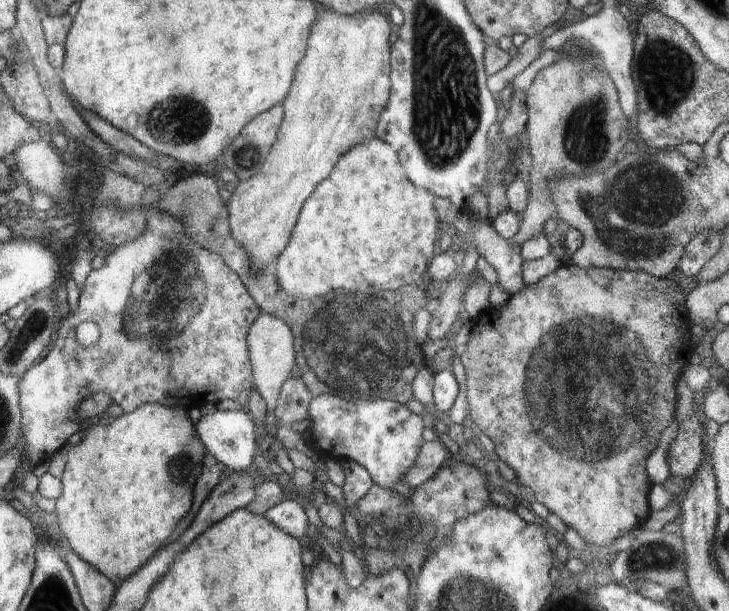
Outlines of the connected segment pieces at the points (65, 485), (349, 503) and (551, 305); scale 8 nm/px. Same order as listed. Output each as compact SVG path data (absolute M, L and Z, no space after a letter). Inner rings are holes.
M142 404L134 412L112 420L104 428L100 424L90 424L80 444L74 448L70 446L72 443L64 446L68 460L62 474L62 496L55 503L54 511L58 517L56 530L62 528L72 550L112 580L126 578L136 572L188 512L190 502L182 500L192 498L192 488L196 488L208 452L186 411L180 405Z
M352 460L340 461L342 468L344 468L344 498L347 508L350 510L368 494L368 490L374 484L370 473L366 472L366 468L362 468Z
M568 262L565 265L561 264L554 272L542 278L540 282L523 284L517 290L512 291L504 308L494 309L491 306L486 314L480 316L480 320L473 320L468 347L460 354L459 359L464 366L466 386L468 386L468 416L494 442L493 455L512 468L517 480L527 487L534 501L546 506L550 513L556 514L568 528L572 528L590 545L610 548L614 540L630 534L632 530L642 527L644 522L650 520L652 512L648 506L647 496L652 482L646 472L646 460L652 456L652 452L656 452L662 432L675 419L678 399L677 383L682 377L682 369L698 357L694 349L690 320L686 309L687 303L684 297L681 288L668 277L658 278L642 271L633 270L580 268L580 266ZM514 316L534 318L536 322L552 322L554 326L550 328L550 324L514 324Z

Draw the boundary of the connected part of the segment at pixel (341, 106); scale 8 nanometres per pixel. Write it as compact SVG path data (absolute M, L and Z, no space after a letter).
M372 9L370 12L362 10L362 12L356 12L356 14L338 14L334 10L320 10L318 16L316 16L316 22L312 26L312 32L310 32L310 38L308 38L308 48L306 48L306 56L300 60L300 64L296 66L296 76L292 80L292 88L284 100L284 120L280 124L280 132L276 136L276 142L272 144L272 150L264 162L264 166L260 168L260 172L252 176L252 178L247 178L246 180L240 181L235 184L234 192L231 194L230 200L227 202L227 207L229 210L229 223L230 230L232 231L232 238L240 243L240 248L244 248L246 256L248 256L248 264L252 268L252 272L264 272L265 269L272 269L274 262L277 260L278 256L284 252L284 248L288 246L288 241L290 240L292 228L296 224L296 218L298 218L298 212L304 204L304 200L314 192L314 188L328 178L328 174L332 172L334 164L338 162L338 158L348 152L352 146L366 142L370 138L374 138L374 132L377 127L377 122L380 113L384 110L388 99L390 98L390 51L391 44L388 41L391 32L391 24L377 9Z

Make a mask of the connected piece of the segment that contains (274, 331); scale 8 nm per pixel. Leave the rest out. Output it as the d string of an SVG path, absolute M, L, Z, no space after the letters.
M261 312L248 330L246 342L251 362L252 380L256 391L266 401L268 412L275 413L278 395L286 379L296 373L293 332L280 318Z

